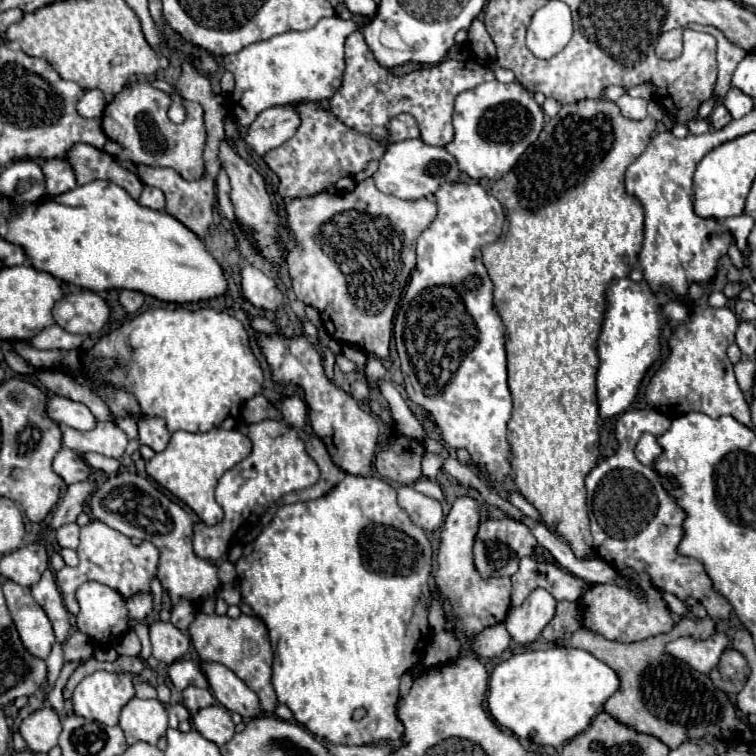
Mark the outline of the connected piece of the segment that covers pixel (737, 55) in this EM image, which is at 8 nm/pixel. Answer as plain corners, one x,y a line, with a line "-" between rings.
688,25
690,29
696,29
696,31
704,31
704,33
710,33
716,37
718,41
718,81
714,85
714,95
722,101
726,91
730,89
730,77
732,77
732,71
734,67
746,57
746,51
732,45
722,33
714,33
716,29
714,27
704,27
704,25

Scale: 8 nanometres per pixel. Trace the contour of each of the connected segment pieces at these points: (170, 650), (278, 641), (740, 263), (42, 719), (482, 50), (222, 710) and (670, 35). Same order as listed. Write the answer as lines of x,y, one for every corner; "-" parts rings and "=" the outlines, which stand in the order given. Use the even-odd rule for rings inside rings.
154,621
150,625
150,641
152,641
152,655
162,663
182,659
190,647
190,637
170,621
168,623
=
346,473
342,483
338,483
338,487
334,487
334,491
330,491
330,495
324,495
322,499
282,505
276,511
272,523
258,535
256,541
250,543
250,549
244,549
244,555
236,563
238,583
242,591
242,601
252,607
254,615
260,617
270,631
270,643
274,652
272,685
276,697
294,713
294,719
300,725
304,725
308,731
312,731
316,737
326,739
330,743
344,743
344,745
378,745
378,743
398,741
402,737
404,725
396,717
396,701
400,695
400,677
416,663
420,663
430,633
428,631
428,603
430,603
428,577
432,567
430,563
432,563
430,541
426,539
424,531
410,521
406,511
398,507
394,487
378,477
360,477
350,473
-
358,707
366,709
366,715
356,721
352,713
=
731,231
730,234
732,236
732,243
729,247
728,255
729,255
732,263
734,263
734,265
736,265
736,267
738,267
738,269
741,269
745,265
745,258
744,258
743,254
737,248
733,232
=
42,707
20,723
20,735
34,753
48,753
52,747
56,747
60,731
62,725
52,707
=
474,19
474,23
468,29
468,41
472,45
472,51
476,53
478,61
482,65
492,65
496,61
496,47
480,19
=
218,703
198,711
192,721
198,733
218,747
234,737
234,721
230,719
230,711
=
682,29
666,31
658,37
656,55
660,59
676,59
682,55

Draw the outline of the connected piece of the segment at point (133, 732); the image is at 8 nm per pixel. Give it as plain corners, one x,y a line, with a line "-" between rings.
132,697
120,711
120,729
124,731
128,745
138,741
156,745
168,729
168,713
156,699

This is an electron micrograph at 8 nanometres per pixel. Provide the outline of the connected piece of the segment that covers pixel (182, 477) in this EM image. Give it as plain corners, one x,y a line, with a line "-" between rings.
212,429
206,433
188,433
188,431
176,431
170,437
170,443
164,451
156,453
146,463
146,473
158,481
162,487
166,487
172,495
182,499
206,525
216,525
222,521
224,511
214,499
214,489
218,479
232,469
236,463
240,463
244,457
248,457
252,451
250,439
232,429

